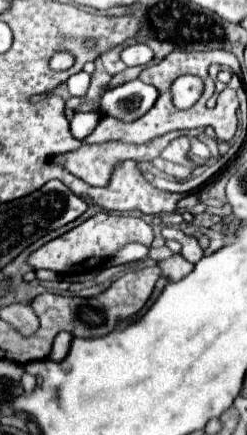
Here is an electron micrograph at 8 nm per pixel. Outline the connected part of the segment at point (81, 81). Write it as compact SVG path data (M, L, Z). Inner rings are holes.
M79 71L75 75L71 75L67 79L67 87L69 87L69 93L71 95L85 95L87 93L87 87L90 85L90 75L87 75L85 71Z

